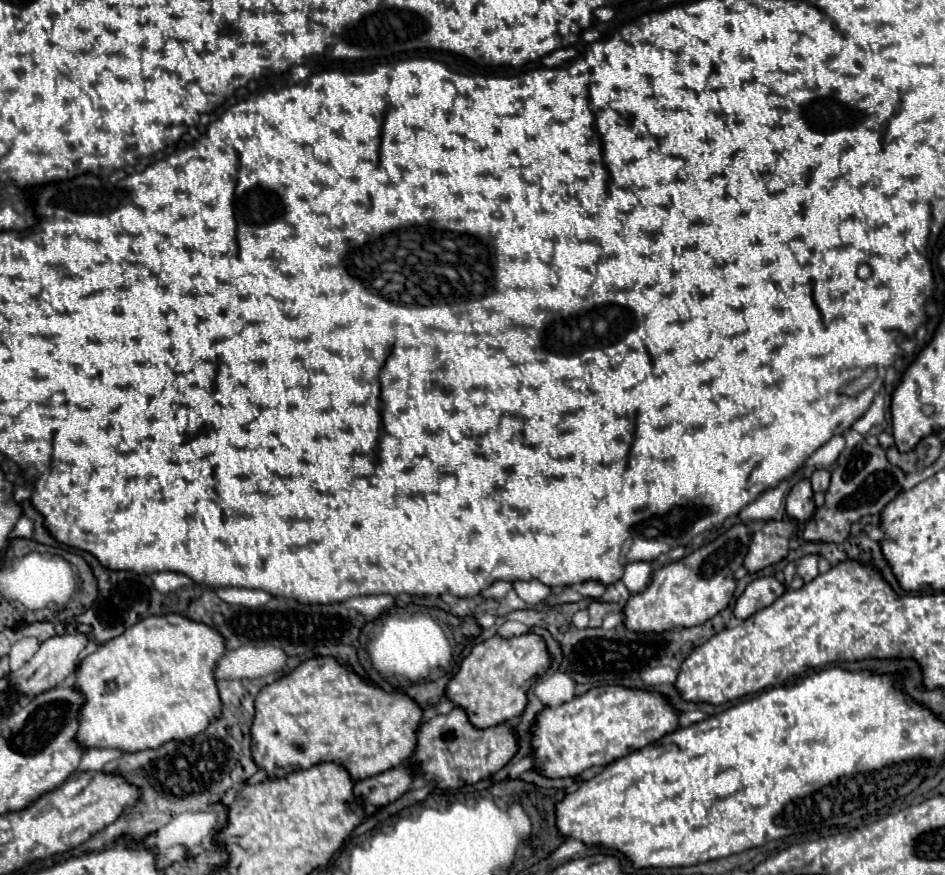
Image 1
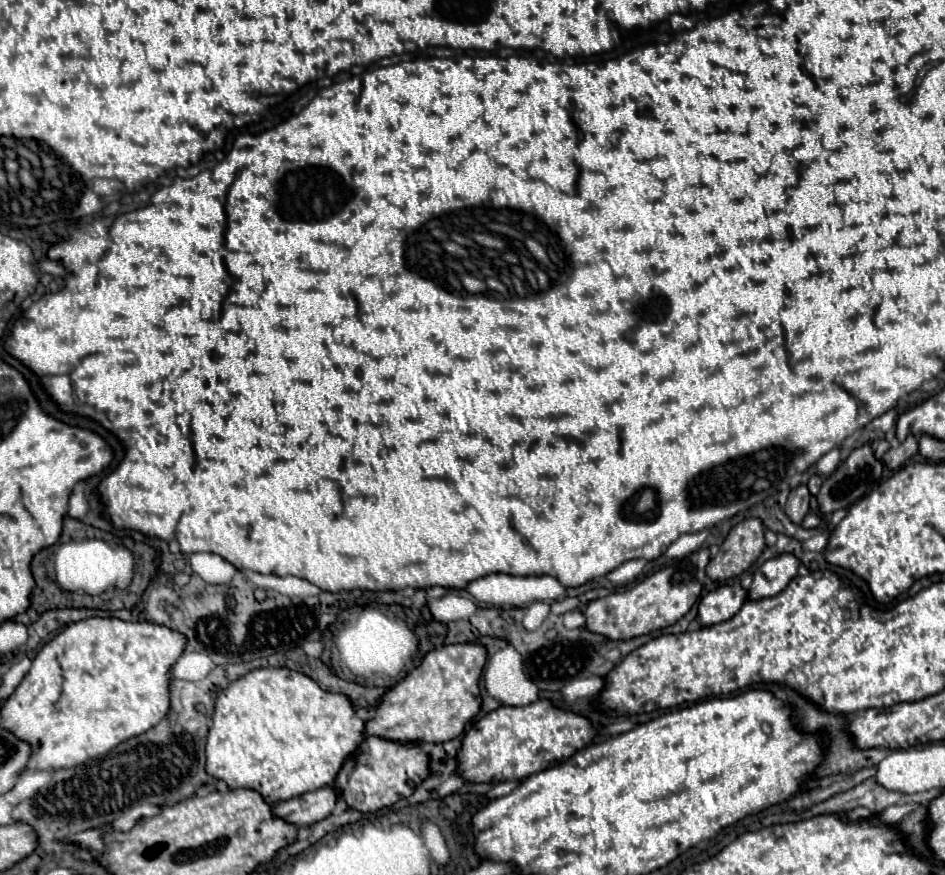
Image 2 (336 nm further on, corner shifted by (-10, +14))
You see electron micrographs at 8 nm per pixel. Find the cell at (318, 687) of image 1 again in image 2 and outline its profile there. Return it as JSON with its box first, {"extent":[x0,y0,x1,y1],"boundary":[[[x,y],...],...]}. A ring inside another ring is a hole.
{"extent":[206,668,366,802],"boundary":[[[256,668],[218,694],[206,744],[206,770],[214,778],[226,780],[228,788],[258,790],[266,802],[288,800],[334,784],[338,770],[358,752],[364,730],[366,722],[356,716],[356,708],[346,694],[326,692],[310,676],[296,670]]]}

